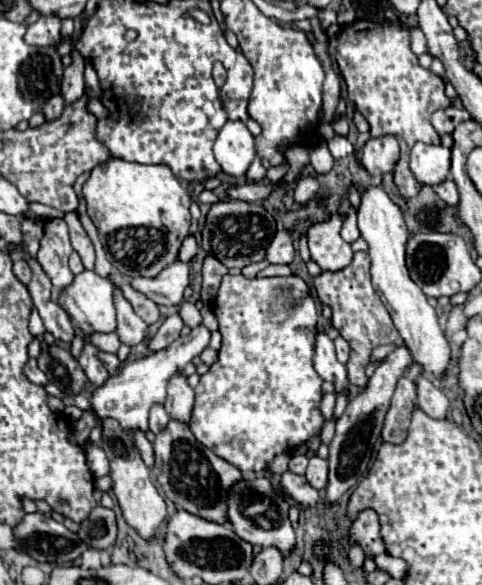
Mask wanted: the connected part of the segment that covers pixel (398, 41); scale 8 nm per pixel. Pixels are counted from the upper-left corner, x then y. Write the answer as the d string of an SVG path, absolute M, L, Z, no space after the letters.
M361 19L355 21L347 27L341 29L339 37L337 37L337 65L339 71L345 79L347 85L347 93L349 99L355 103L355 109L369 121L371 127L371 135L373 137L383 137L383 135L393 135L399 141L401 147L401 157L395 165L395 185L399 189L399 193L403 197L415 197L421 189L419 181L415 181L415 175L409 169L409 151L413 149L413 145L417 141L423 143L439 143L439 135L433 129L429 117L433 111L437 109L445 109L449 107L449 99L445 97L445 83L441 77L437 77L431 69L423 69L417 61L417 55L411 51L411 29L409 27L397 27L391 25L387 21L369 21L369 19Z

